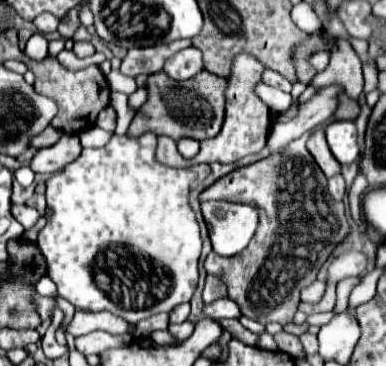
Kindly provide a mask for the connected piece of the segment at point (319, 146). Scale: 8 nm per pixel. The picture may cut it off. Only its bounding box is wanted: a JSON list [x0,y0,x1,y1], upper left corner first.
[307,129,341,177]

